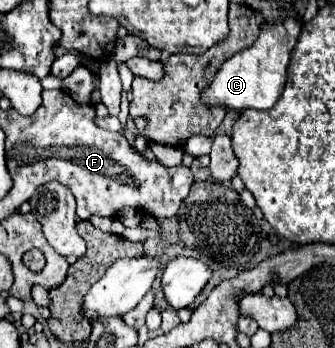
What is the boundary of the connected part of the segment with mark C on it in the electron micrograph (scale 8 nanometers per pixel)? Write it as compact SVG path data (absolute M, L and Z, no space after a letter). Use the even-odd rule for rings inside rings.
M284 24L268 26L266 30L260 32L258 40L252 46L244 48L242 52L238 52L236 56L228 58L222 64L214 80L200 94L200 100L210 108L220 106L224 110L236 110L236 112L242 112L248 108L254 108L254 110L272 108L286 86L286 70L288 70L294 44L296 44L296 38L286 36Z

